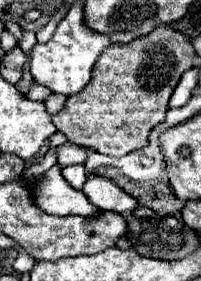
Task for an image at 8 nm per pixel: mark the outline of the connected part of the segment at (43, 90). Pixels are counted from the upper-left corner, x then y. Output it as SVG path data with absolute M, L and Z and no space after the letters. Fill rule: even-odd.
M33 83L31 89L29 89L29 93L27 93L27 97L29 97L31 101L45 101L49 95L51 95L51 91L49 91L47 87L37 85L37 83Z

